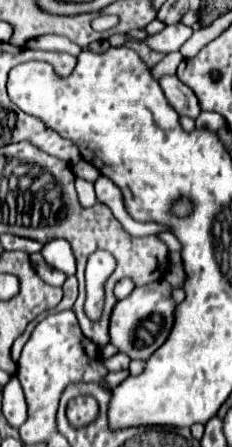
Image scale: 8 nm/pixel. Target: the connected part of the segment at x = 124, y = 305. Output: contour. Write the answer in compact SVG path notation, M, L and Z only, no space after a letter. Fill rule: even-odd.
M164 280L160 286L162 288L152 288L152 284L146 284L134 288L128 298L116 302L110 314L110 344L116 346L118 352L130 356L130 360L148 360L170 334L174 320L174 302L170 298L172 286Z

